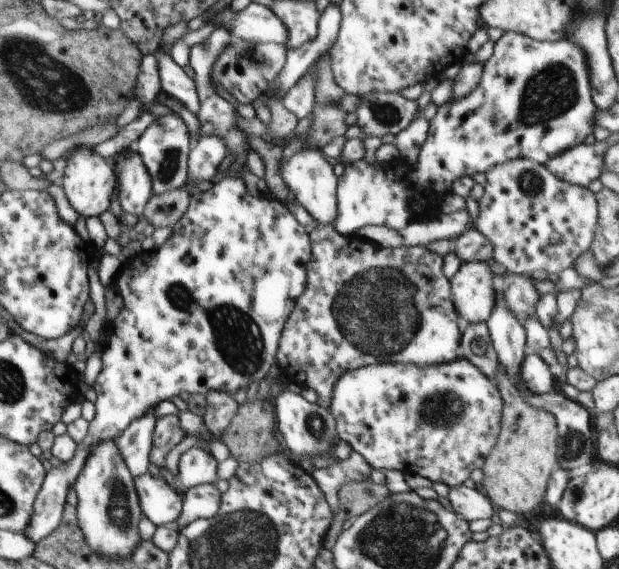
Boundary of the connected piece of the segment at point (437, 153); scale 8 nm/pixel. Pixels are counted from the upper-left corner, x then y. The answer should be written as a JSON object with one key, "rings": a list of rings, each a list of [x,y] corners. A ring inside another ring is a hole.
{"rings":[[[504,31],[494,44],[492,56],[485,62],[478,86],[464,98],[450,99],[438,107],[436,115],[429,121],[428,138],[414,166],[400,160],[394,166],[379,162],[370,164],[363,159],[346,164],[344,173],[338,179],[338,216],[333,227],[347,237],[366,225],[402,230],[423,214],[426,217],[436,215],[441,206],[439,198],[461,176],[473,177],[514,159],[530,158],[544,166],[550,158],[582,144],[593,133],[594,114],[598,108],[591,90],[586,54],[578,42],[568,39],[537,41],[516,31]],[[417,207],[422,208],[421,215],[415,211]]]}

